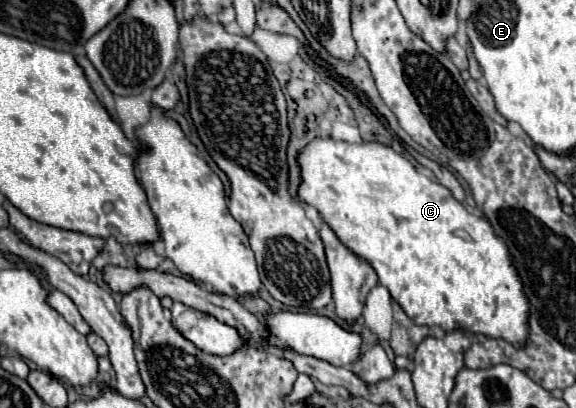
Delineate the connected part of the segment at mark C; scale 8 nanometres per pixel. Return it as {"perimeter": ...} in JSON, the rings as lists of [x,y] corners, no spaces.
{"perimeter":[[[313,138],[301,148],[297,162],[301,168],[297,198],[317,208],[341,244],[373,266],[379,284],[391,292],[393,300],[401,304],[413,322],[421,322],[423,326],[437,324],[447,332],[463,328],[489,338],[505,338],[513,346],[525,342],[525,334],[529,334],[529,304],[525,302],[525,294],[521,294],[521,278],[517,278],[505,242],[493,234],[485,218],[469,214],[445,186],[419,174],[409,160],[379,142],[349,144],[333,138]]]}

